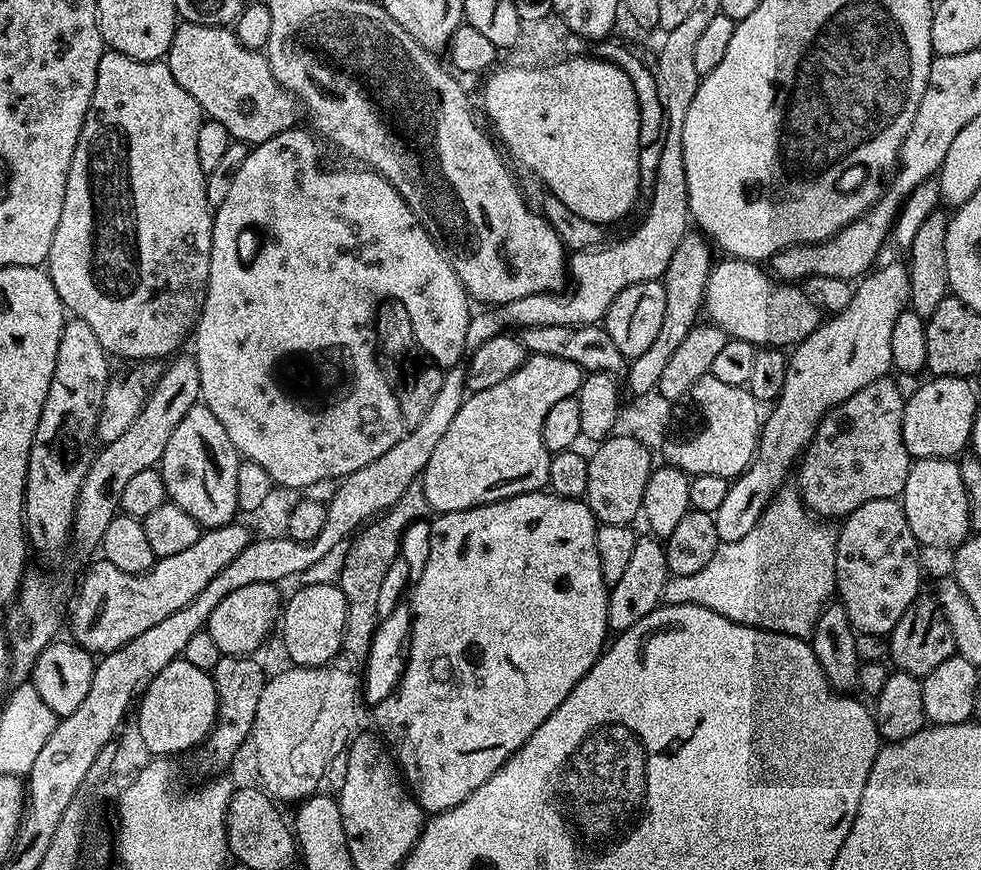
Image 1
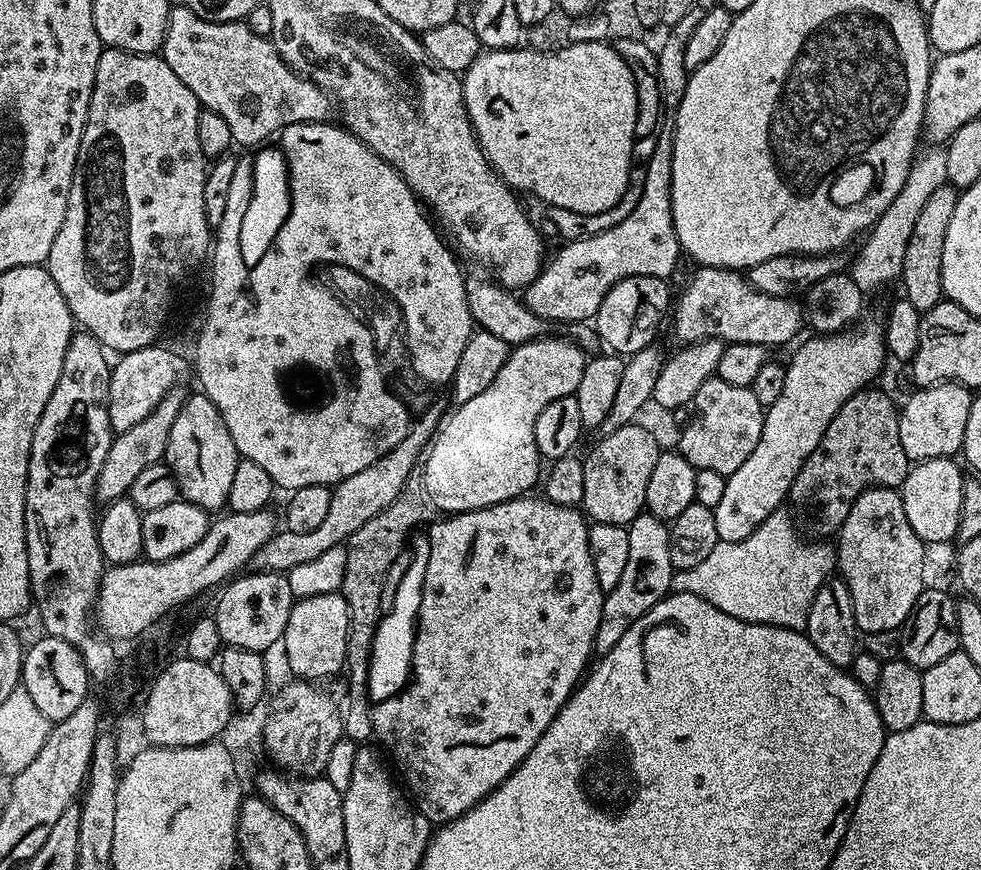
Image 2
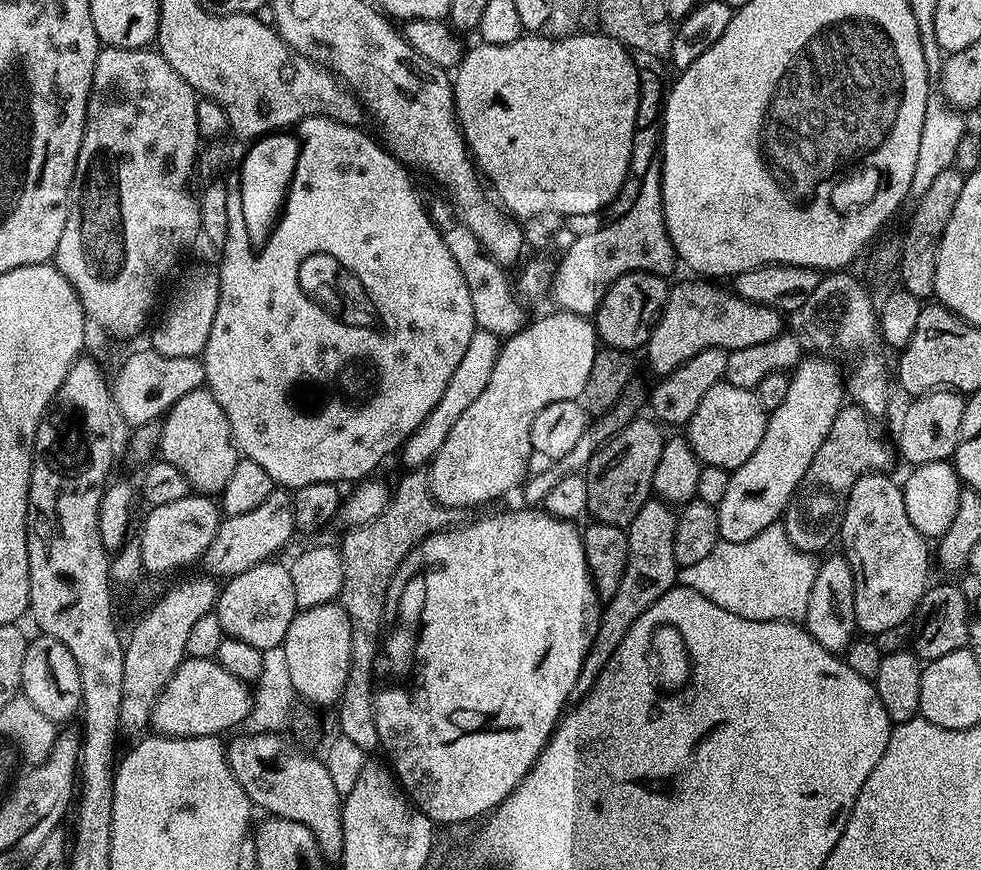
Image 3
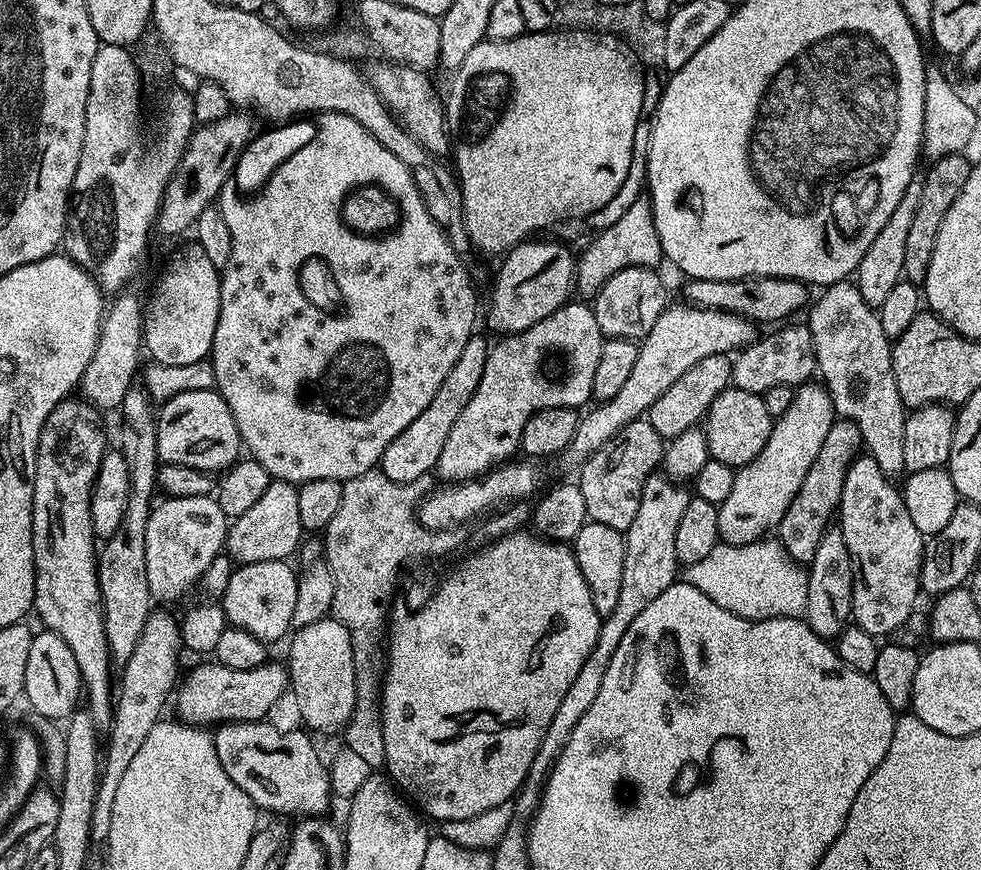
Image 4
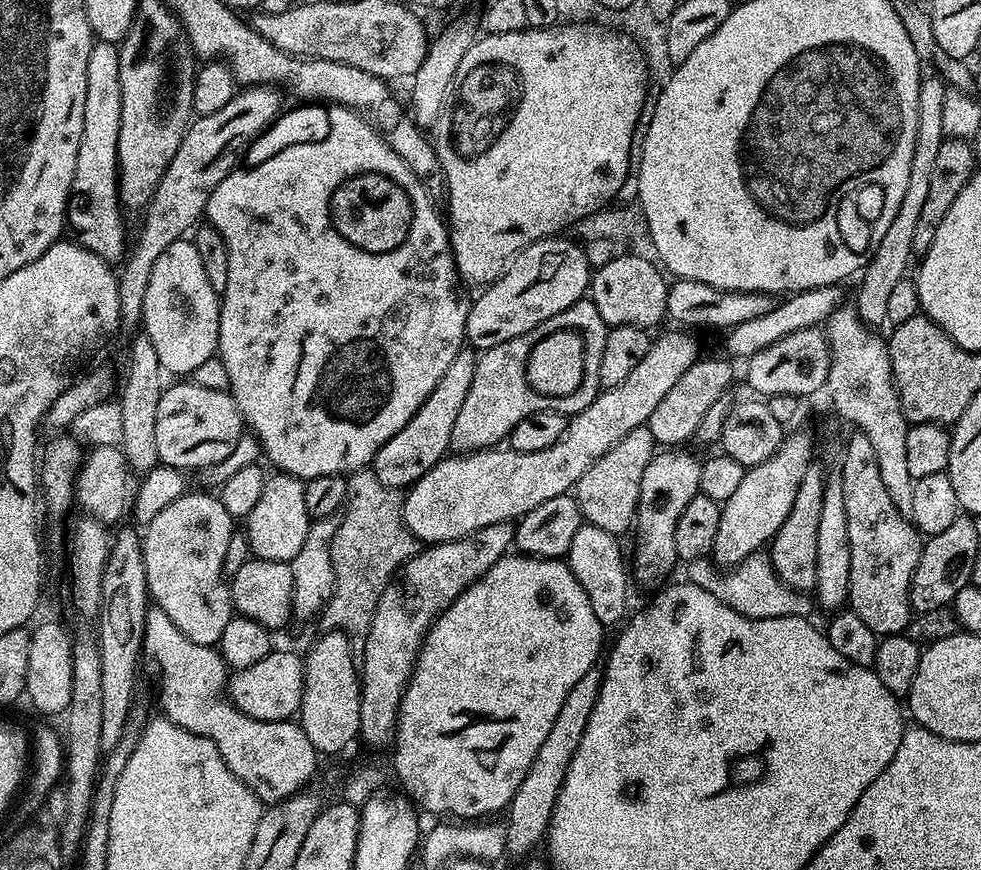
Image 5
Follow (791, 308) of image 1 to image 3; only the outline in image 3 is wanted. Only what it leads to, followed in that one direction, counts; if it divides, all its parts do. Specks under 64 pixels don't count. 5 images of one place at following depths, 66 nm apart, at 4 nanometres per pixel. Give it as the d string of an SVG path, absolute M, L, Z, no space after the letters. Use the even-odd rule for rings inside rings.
M704 278L692 279L696 280L671 285L668 301L648 335L648 368L656 378L670 375L704 348L723 348L733 352L742 346L758 346L758 342L781 335L782 316L776 309L746 302L727 287L719 288L716 285L719 283Z

